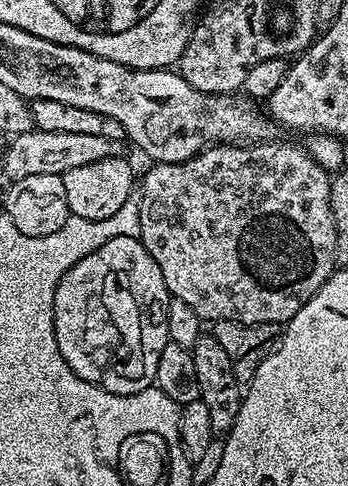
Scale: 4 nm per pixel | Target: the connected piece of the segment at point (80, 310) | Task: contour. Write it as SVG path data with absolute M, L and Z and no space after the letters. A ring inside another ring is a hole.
M115 236L82 258L58 282L54 294L54 334L62 358L86 382L119 396L138 394L153 387L158 358L168 339L168 287L158 262L135 236Z

